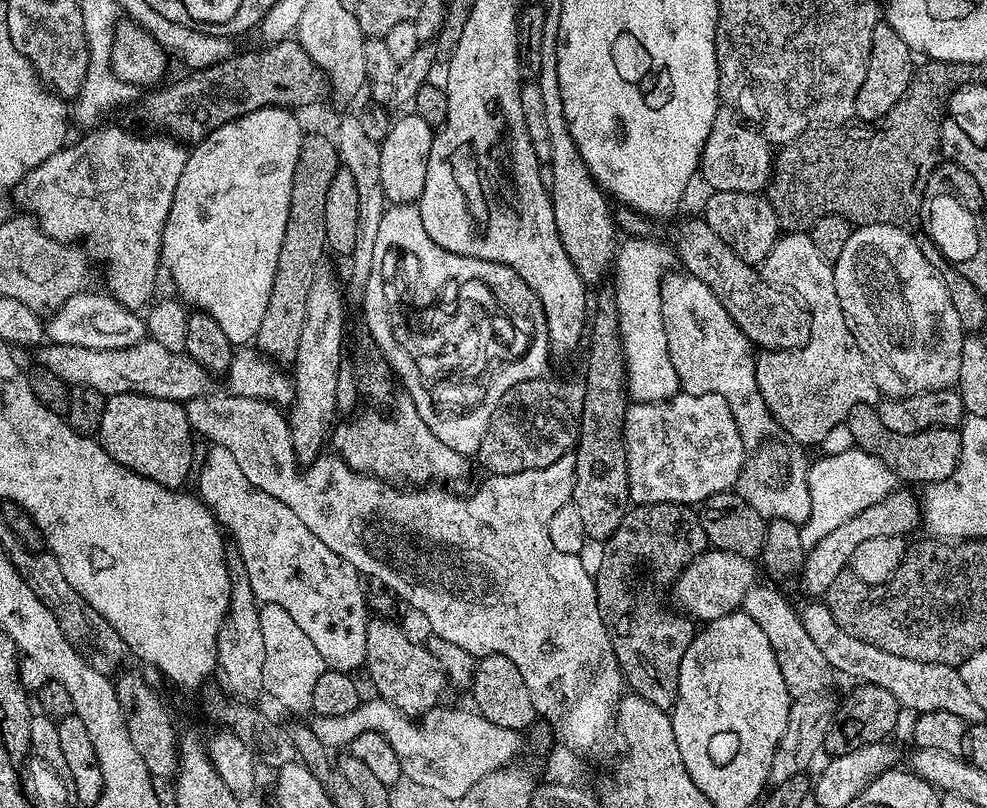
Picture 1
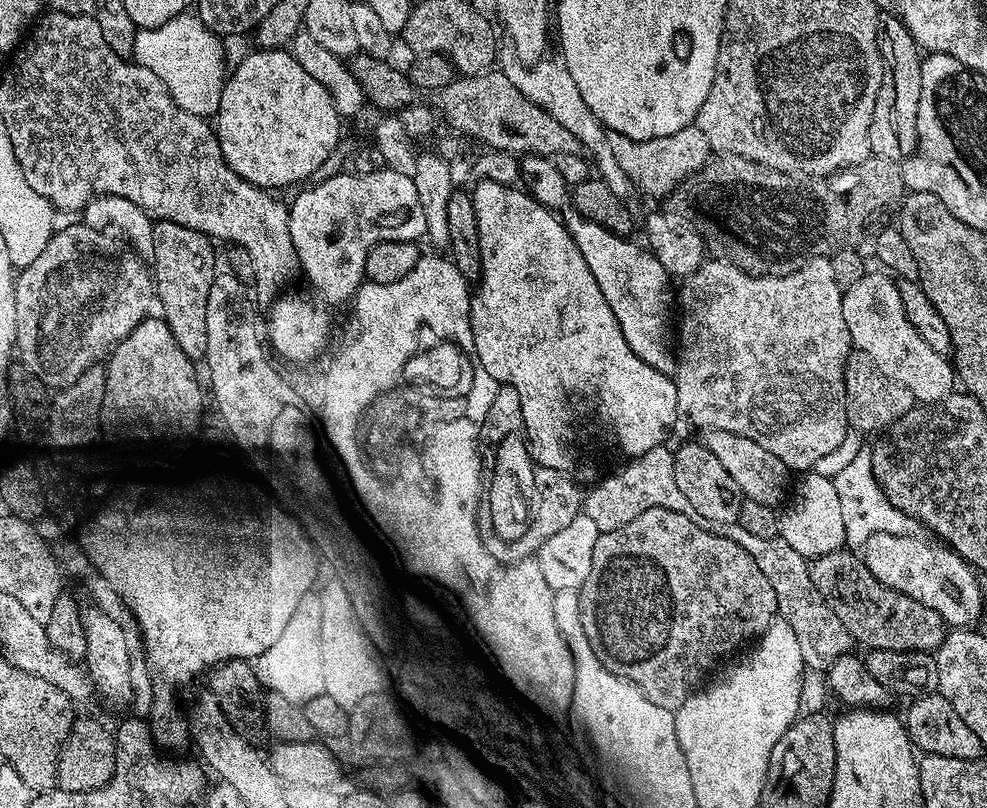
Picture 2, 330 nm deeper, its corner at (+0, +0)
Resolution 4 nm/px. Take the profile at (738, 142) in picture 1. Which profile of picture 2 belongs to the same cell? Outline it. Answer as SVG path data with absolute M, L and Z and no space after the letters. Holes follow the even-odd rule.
M695 124L686 126L675 134L666 134L662 138L650 138L649 140L635 140L626 138L626 134L609 132L608 141L610 151L622 170L636 184L641 193L648 196L661 196L667 198L686 178L690 178L708 163L713 155L710 142L706 142L706 134L697 128Z

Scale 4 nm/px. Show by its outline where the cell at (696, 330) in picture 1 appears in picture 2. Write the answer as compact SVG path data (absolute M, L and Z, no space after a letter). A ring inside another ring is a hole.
M511 50L499 53L498 64L506 74L506 78L510 78L510 82L514 82L514 86L518 86L518 90L522 90L522 94L526 94L526 98L530 98L530 102L542 106L542 110L546 110L546 114L551 114L561 126L566 126L566 130L570 130L570 134L574 134L574 138L578 138L582 142L584 152L590 157L595 171L596 168L600 171L597 172L599 179L605 180L610 186L610 190L614 190L614 194L618 194L623 200L635 201L635 196L638 196L636 184L628 177L626 170L622 170L622 166L618 166L614 154L610 151L608 129L590 110L590 106L586 106L586 101L582 99L582 93L579 92L578 86L574 86L574 78L570 78L568 67L559 59L551 60L551 58L539 60L536 64L522 64Z

